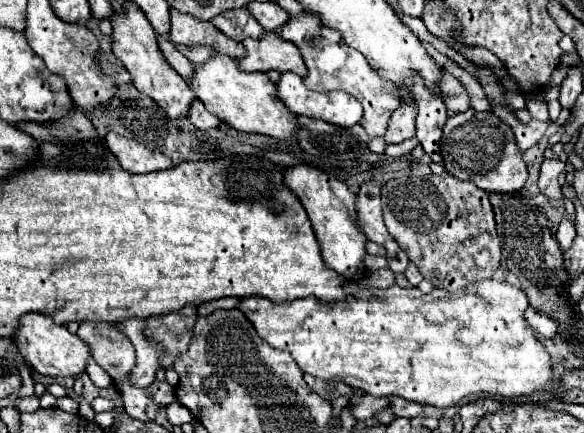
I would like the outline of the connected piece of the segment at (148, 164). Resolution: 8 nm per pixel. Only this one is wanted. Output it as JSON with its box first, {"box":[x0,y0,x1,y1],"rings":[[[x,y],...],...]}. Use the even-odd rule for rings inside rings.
{"box":[104,132,174,174],"rings":[[[108,132],[104,140],[106,146],[112,150],[112,154],[120,160],[122,168],[132,174],[146,174],[174,166],[168,156],[160,152],[152,152],[146,146],[138,144],[136,140],[128,140],[116,132]]]}

